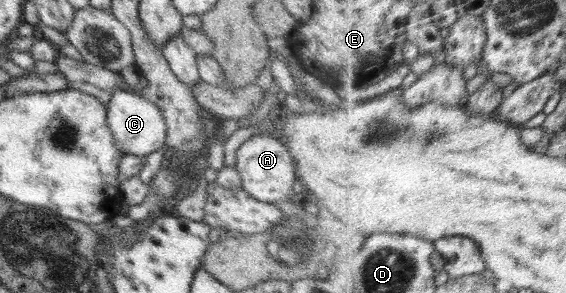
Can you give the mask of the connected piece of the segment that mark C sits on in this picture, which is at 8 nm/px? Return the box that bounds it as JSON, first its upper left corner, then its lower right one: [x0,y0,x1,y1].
[107,90,167,157]

